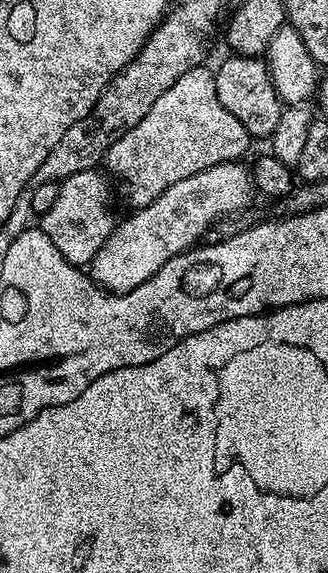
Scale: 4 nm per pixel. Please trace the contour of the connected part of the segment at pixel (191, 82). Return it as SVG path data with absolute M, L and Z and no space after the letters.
M202 65L183 73L183 77L147 109L147 117L127 129L127 133L119 136L103 153L104 170L110 176L125 179L121 191L130 208L151 205L151 201L175 185L175 181L183 181L183 177L203 173L203 169L220 163L240 160L248 149L251 136L223 109L219 93L215 93L215 74L207 68Z

